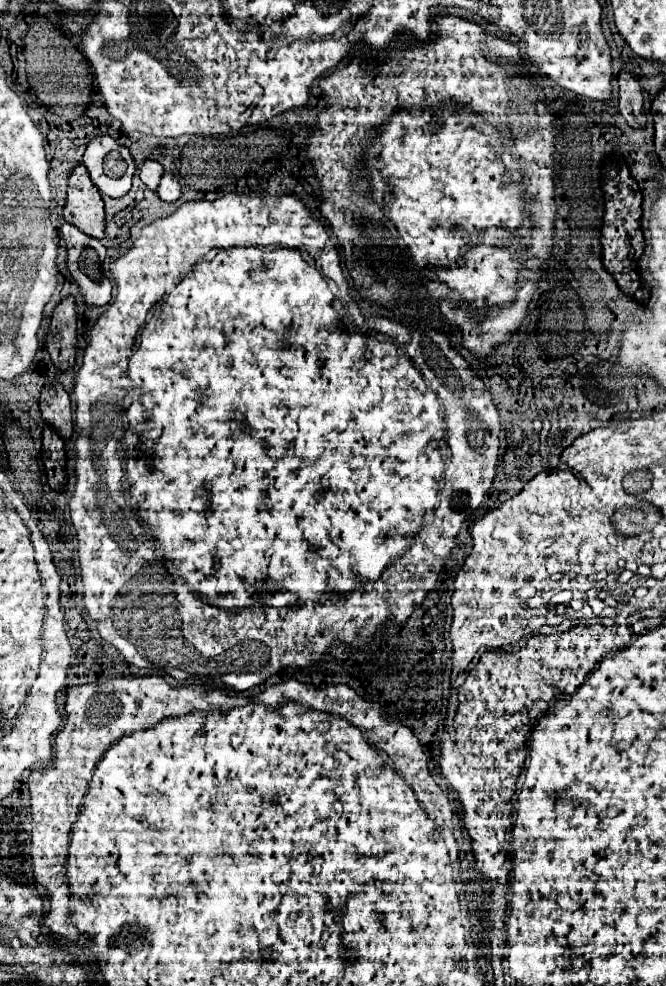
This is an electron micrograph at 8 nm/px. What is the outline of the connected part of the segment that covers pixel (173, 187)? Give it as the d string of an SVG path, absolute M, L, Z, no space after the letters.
M165 174L165 176L161 178L161 186L159 186L157 194L159 194L159 198L161 198L163 202L175 202L175 200L179 200L179 196L181 196L179 180L177 180L173 174Z

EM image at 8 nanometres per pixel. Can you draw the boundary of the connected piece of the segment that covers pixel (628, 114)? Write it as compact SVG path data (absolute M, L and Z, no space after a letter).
M619 74L619 112L627 120L631 128L643 128L647 124L647 116L643 110L643 94L639 80L631 74Z

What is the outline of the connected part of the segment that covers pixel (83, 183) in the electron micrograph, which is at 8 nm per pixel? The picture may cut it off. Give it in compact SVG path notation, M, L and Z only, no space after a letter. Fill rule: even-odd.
M81 164L69 176L67 202L63 206L65 222L73 224L87 236L105 238L105 210L99 190L91 184L87 168Z

